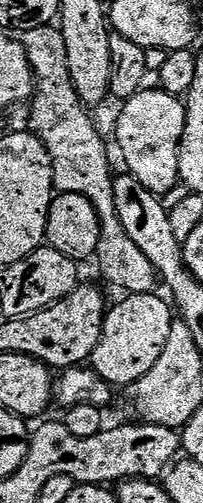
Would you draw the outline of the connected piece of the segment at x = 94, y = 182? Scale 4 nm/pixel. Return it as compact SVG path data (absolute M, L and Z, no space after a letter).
M50 25L48 27L30 27L24 32L25 36L20 36L20 43L25 46L25 52L29 58L29 64L33 67L35 76L35 94L31 100L29 111L28 130L43 141L51 157L53 165L53 185L60 193L79 193L79 197L87 197L95 205L95 211L101 221L101 240L97 246L95 263L101 266L101 275L113 287L118 287L125 295L148 295L154 290L153 286L158 286L159 276L143 253L127 237L123 225L119 221L119 213L115 209L115 189L113 181L115 170L109 164L109 151L105 148L105 139L97 132L97 127L93 124L93 119L89 116L90 108L82 103L75 85L71 81L71 69L67 65L67 41L63 41L63 33L60 26Z

